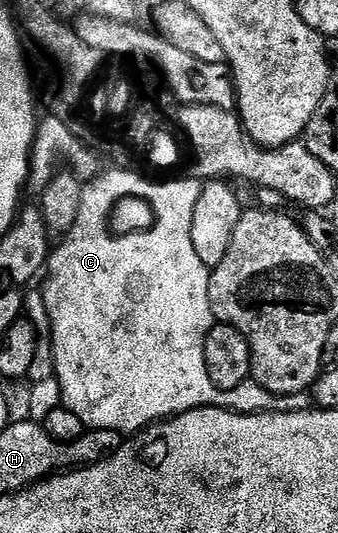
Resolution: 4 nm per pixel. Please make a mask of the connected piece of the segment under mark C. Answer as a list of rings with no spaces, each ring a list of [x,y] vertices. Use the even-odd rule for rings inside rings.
[[[143,177],[143,186],[145,186],[145,196],[138,194],[124,194],[116,202],[115,209],[109,206],[111,222],[108,225],[108,231],[105,232],[105,226],[99,224],[101,220],[87,222],[87,226],[81,230],[83,224],[73,222],[73,226],[67,234],[62,235],[59,247],[50,251],[45,267],[45,277],[43,282],[43,306],[47,309],[47,318],[51,321],[51,354],[55,357],[55,370],[62,391],[62,405],[69,408],[71,412],[80,417],[83,426],[92,430],[113,430],[124,436],[130,436],[141,430],[155,425],[156,422],[166,421],[168,418],[184,414],[186,411],[196,410],[198,407],[217,406],[223,409],[238,409],[244,414],[260,413],[279,413],[281,411],[305,411],[312,409],[313,398],[310,393],[290,394],[280,398],[276,394],[271,394],[267,389],[261,388],[254,379],[250,378],[243,382],[241,390],[223,391],[216,388],[209,376],[207,357],[205,348],[207,347],[208,334],[213,325],[213,315],[211,305],[209,304],[209,280],[211,279],[211,270],[197,256],[193,249],[193,208],[197,208],[197,200],[201,196],[204,183],[198,178],[177,178],[174,180],[152,180],[150,177]],[[138,210],[144,210],[143,219],[132,228],[131,234],[119,234],[127,226],[126,214],[135,214]]]

